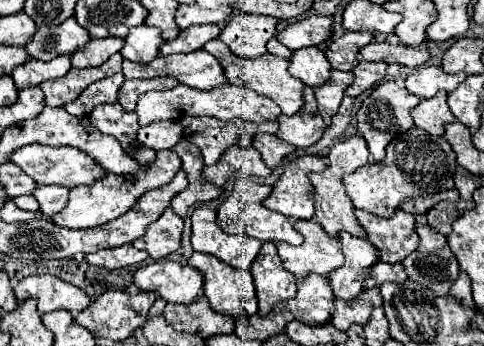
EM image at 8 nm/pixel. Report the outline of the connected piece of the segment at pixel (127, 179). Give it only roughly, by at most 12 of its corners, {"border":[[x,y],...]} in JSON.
{"border":[[173,150],[141,172],[81,184],[55,224],[95,228],[123,216],[181,168]]}

